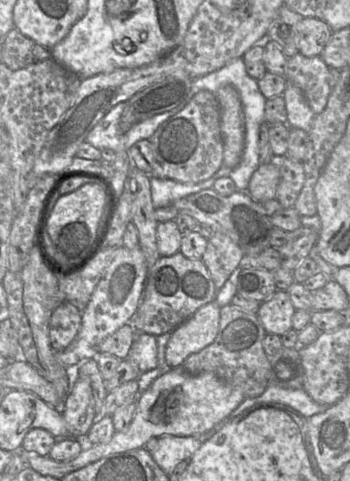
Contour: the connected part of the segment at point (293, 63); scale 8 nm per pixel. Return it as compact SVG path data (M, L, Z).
M297 53L287 58L284 77L303 92L315 115L324 110L331 92L328 84L329 70L320 56L306 57Z

